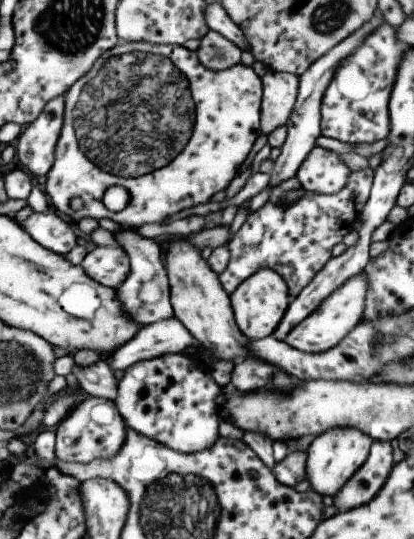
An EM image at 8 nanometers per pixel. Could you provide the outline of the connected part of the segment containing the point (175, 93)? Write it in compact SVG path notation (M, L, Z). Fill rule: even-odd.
M147 42L118 43L113 49L108 49L99 59L96 59L95 65L91 67L91 71L87 75L83 75L79 81L76 81L75 85L71 89L68 89L64 95L63 129L61 130L61 137L57 141L57 147L55 147L53 167L46 173L47 179L45 179L45 194L48 201L51 201L51 208L74 223L83 218L98 220L107 217L107 219L111 219L110 221L113 225L122 227L135 226L137 228L144 223L160 223L163 219L167 219L167 217L177 215L183 209L189 209L189 207L195 207L196 205L201 205L201 203L209 203L215 193L226 189L235 176L240 173L243 161L247 159L255 141L261 134L261 90L262 78L255 73L251 66L247 67L243 64L237 64L229 69L225 69L225 71L211 71L201 65L195 51L190 51L180 45L153 45ZM111 185L118 185L127 191L129 199L131 199L131 203L127 205L127 209L119 212L107 211L105 209L105 205L103 205L103 193ZM73 198L82 199L82 209L75 211L71 208L70 202Z

